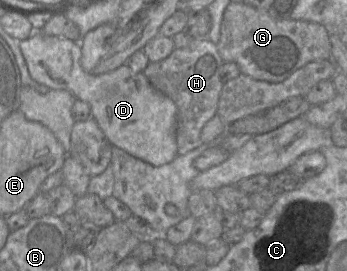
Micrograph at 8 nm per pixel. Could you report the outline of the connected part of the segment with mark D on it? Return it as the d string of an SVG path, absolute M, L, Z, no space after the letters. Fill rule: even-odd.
M34 31L28 39L20 42L19 47L32 79L52 90L66 90L76 99L87 102L92 110L92 118L112 146L116 146L153 166L167 164L178 156L176 142L178 108L173 100L150 84L143 72L134 73L129 66L124 64L114 71L101 75L87 73L80 65L79 42L65 37L45 35L41 31Z

